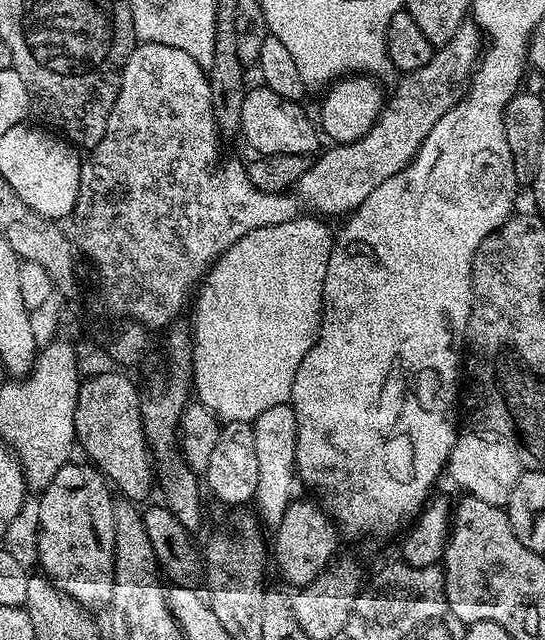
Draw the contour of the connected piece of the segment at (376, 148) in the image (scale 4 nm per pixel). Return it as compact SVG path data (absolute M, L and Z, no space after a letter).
M474 22L462 23L447 44L436 50L429 65L421 65L421 69L408 71L400 78L403 80L392 95L390 92L368 134L355 142L334 144L312 162L305 176L296 183L298 198L315 210L312 212L325 217L341 217L358 208L377 185L411 163L433 125L466 95L484 50L483 32Z

